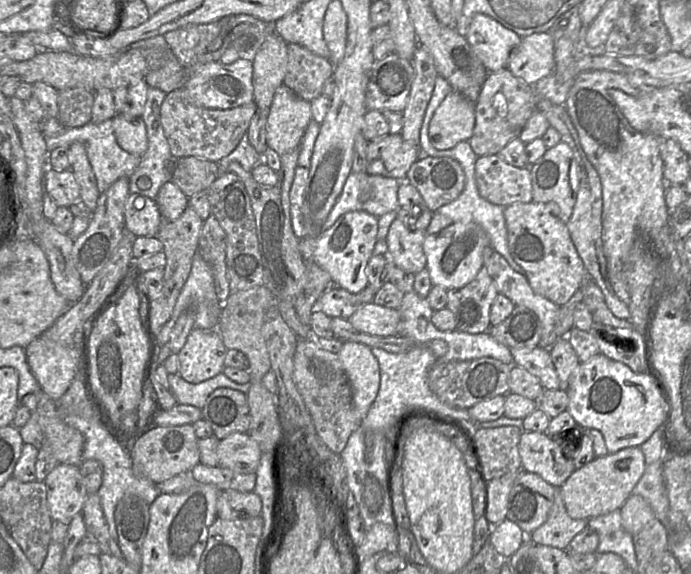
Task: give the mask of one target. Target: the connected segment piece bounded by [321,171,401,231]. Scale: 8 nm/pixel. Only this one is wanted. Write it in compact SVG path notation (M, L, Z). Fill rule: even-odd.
M351 172L321 229L327 230L340 216L350 211L362 210L376 217L397 211L400 208L398 203L400 181L382 175ZM363 191L369 196L366 201L360 200Z

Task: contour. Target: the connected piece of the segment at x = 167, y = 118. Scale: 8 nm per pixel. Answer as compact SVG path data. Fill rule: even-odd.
M180 88L167 94L161 105L160 118L175 159L194 156L218 162L229 155L246 135L256 110L255 102L231 109L199 107L187 101L183 88Z

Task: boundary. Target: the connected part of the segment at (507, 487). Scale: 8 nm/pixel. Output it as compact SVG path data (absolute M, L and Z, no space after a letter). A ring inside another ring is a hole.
M522 468L484 482L487 490L485 517L489 523L499 524L506 519L509 493L515 480L523 471L525 470Z

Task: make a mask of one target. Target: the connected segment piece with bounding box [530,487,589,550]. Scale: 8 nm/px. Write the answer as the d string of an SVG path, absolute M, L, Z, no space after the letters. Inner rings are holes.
M556 487L554 501L546 522L530 534L536 544L562 550L569 549L572 539L589 526L588 520L573 519L569 516L561 495Z

